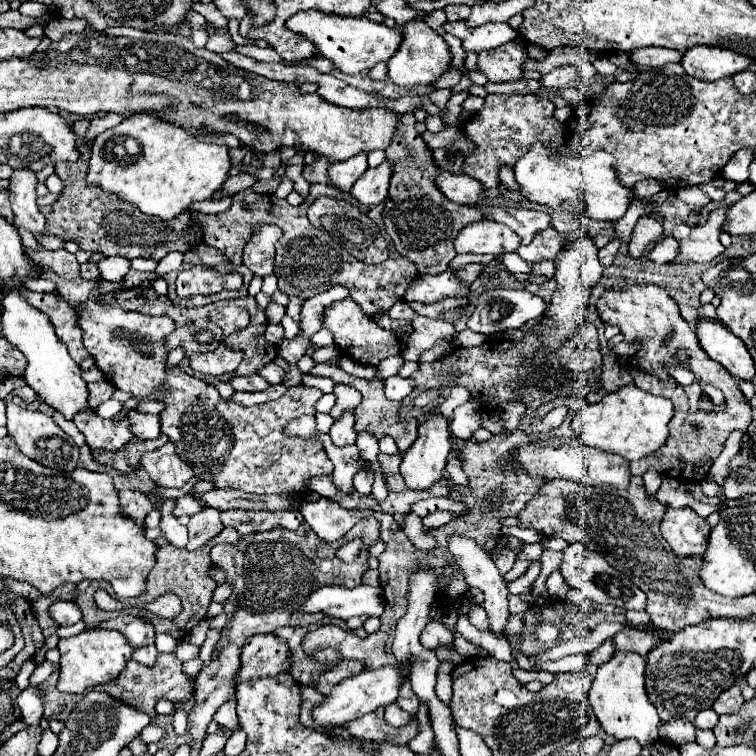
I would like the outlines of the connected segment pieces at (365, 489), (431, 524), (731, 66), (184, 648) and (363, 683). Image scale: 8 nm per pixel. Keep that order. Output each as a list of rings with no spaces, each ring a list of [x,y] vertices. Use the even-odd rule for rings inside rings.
[[[372,470],[359,471],[353,479],[355,488],[360,493],[367,495],[371,493],[372,483],[374,482],[375,476]]]
[[[433,512],[433,514],[423,518],[423,524],[425,524],[425,528],[439,528],[451,520],[453,520],[451,512]]]
[[[709,46],[689,48],[681,60],[681,66],[685,68],[685,72],[689,72],[689,76],[697,76],[699,80],[709,80],[709,82],[749,70],[751,64],[753,58],[745,54]]]
[[[179,640],[173,654],[175,654],[177,658],[181,658],[183,662],[185,662],[185,660],[193,660],[193,658],[197,658],[197,654],[199,654],[199,646],[189,644],[187,640]]]
[[[383,666],[383,668],[375,670],[375,672],[363,670],[357,676],[345,678],[341,684],[337,684],[333,688],[333,692],[329,696],[323,698],[321,704],[317,704],[317,708],[313,708],[313,712],[311,712],[313,722],[317,726],[321,726],[321,728],[343,726],[349,720],[357,720],[359,716],[363,716],[367,712],[373,712],[377,706],[385,706],[385,704],[395,702],[397,692],[399,692],[399,686],[401,686],[401,674],[405,676],[405,670],[401,666],[399,668]]]

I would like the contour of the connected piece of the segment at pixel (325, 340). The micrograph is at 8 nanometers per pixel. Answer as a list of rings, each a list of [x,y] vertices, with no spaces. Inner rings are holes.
[[[321,328],[319,332],[315,332],[311,336],[311,342],[317,344],[317,346],[333,346],[333,336],[331,336],[331,332],[327,328]]]

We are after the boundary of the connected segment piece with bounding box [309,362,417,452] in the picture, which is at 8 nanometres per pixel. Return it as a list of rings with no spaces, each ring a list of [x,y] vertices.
[[[329,362],[325,364],[315,364],[313,370],[309,370],[311,376],[327,376],[331,378],[333,382],[341,382],[341,384],[349,384],[353,388],[357,388],[363,396],[363,402],[359,404],[359,408],[355,410],[355,432],[365,432],[369,430],[377,440],[381,440],[383,436],[391,436],[395,438],[397,446],[401,452],[405,452],[415,440],[417,440],[417,420],[411,420],[411,422],[405,422],[405,424],[399,424],[397,422],[397,412],[399,412],[399,402],[395,400],[389,400],[383,392],[383,382],[381,380],[363,380],[363,378],[357,378],[357,376],[351,376],[347,374],[345,370],[341,370],[339,366],[333,366]]]

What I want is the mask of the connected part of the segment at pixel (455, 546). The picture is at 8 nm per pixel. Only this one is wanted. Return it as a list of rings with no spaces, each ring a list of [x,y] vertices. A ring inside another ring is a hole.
[[[451,536],[449,540],[449,552],[453,552],[457,564],[461,566],[461,570],[465,572],[465,582],[473,588],[479,588],[483,594],[485,594],[485,602],[483,602],[483,608],[487,612],[487,620],[489,620],[489,632],[495,634],[495,636],[505,636],[505,626],[507,626],[507,620],[509,620],[509,602],[507,602],[507,584],[505,584],[505,578],[499,574],[497,566],[493,564],[491,556],[479,548],[473,540],[469,538],[461,538],[461,536]]]

